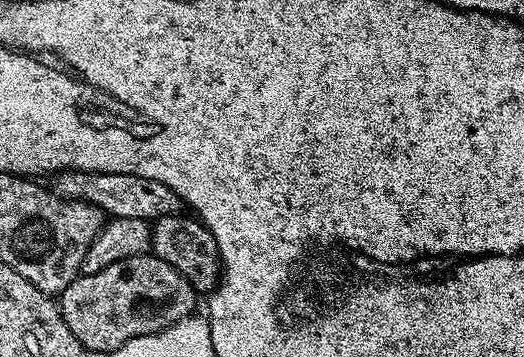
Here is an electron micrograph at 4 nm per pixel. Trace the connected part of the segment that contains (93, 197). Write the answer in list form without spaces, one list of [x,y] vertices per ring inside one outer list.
[[[67,169],[53,178],[53,192],[68,201],[84,201],[95,205],[111,218],[138,217],[150,223],[159,217],[179,212],[180,198],[163,181],[142,177],[139,173],[97,173],[84,169]]]

